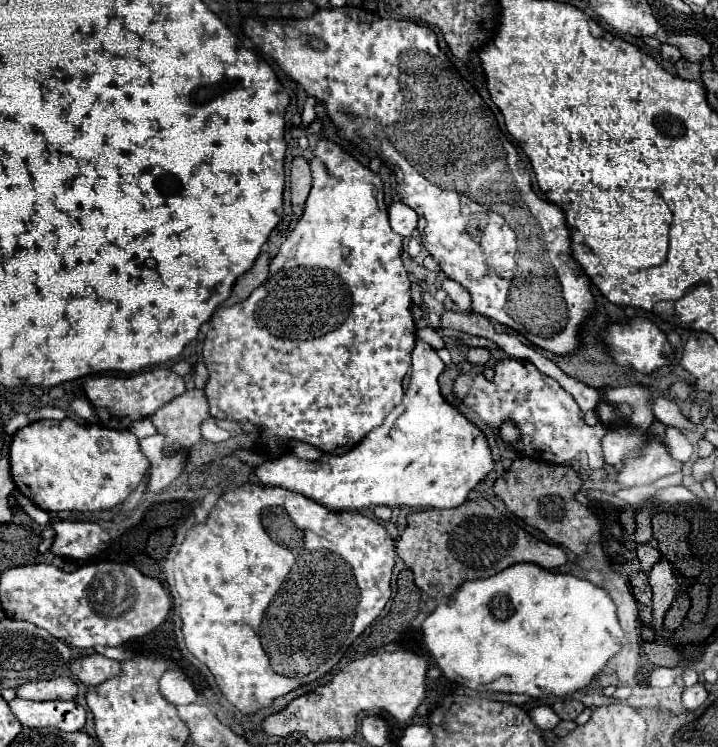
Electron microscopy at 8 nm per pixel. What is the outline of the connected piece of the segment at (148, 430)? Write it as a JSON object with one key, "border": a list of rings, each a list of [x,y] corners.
{"border":[[[140,419],[140,421],[132,423],[130,431],[132,431],[138,439],[144,439],[144,437],[150,437],[150,435],[156,433],[156,429],[154,429],[154,425],[152,425],[150,419]]]}

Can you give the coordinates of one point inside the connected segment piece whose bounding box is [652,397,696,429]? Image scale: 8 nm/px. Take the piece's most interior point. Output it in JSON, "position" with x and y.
{"position":[666,411]}

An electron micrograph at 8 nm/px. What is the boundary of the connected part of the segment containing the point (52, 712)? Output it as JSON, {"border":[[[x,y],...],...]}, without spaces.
{"border":[[[12,699],[10,709],[24,727],[56,727],[80,731],[86,723],[86,709],[78,701],[26,701]]]}

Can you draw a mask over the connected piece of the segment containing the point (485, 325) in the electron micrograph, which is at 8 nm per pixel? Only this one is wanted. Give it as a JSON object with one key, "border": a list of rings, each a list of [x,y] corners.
{"border":[[[446,309],[440,315],[440,325],[454,329],[454,331],[468,333],[468,335],[488,337],[488,339],[494,335],[494,327],[492,327],[490,319],[484,315],[478,315],[478,313],[462,313],[462,311]]]}

